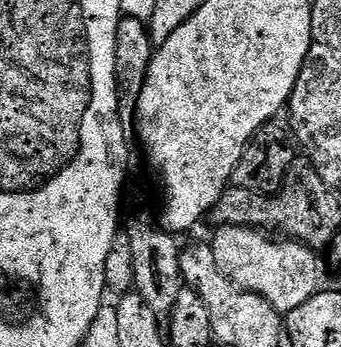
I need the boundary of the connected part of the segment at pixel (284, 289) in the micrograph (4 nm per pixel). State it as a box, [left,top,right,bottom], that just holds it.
[210,226,321,313]

